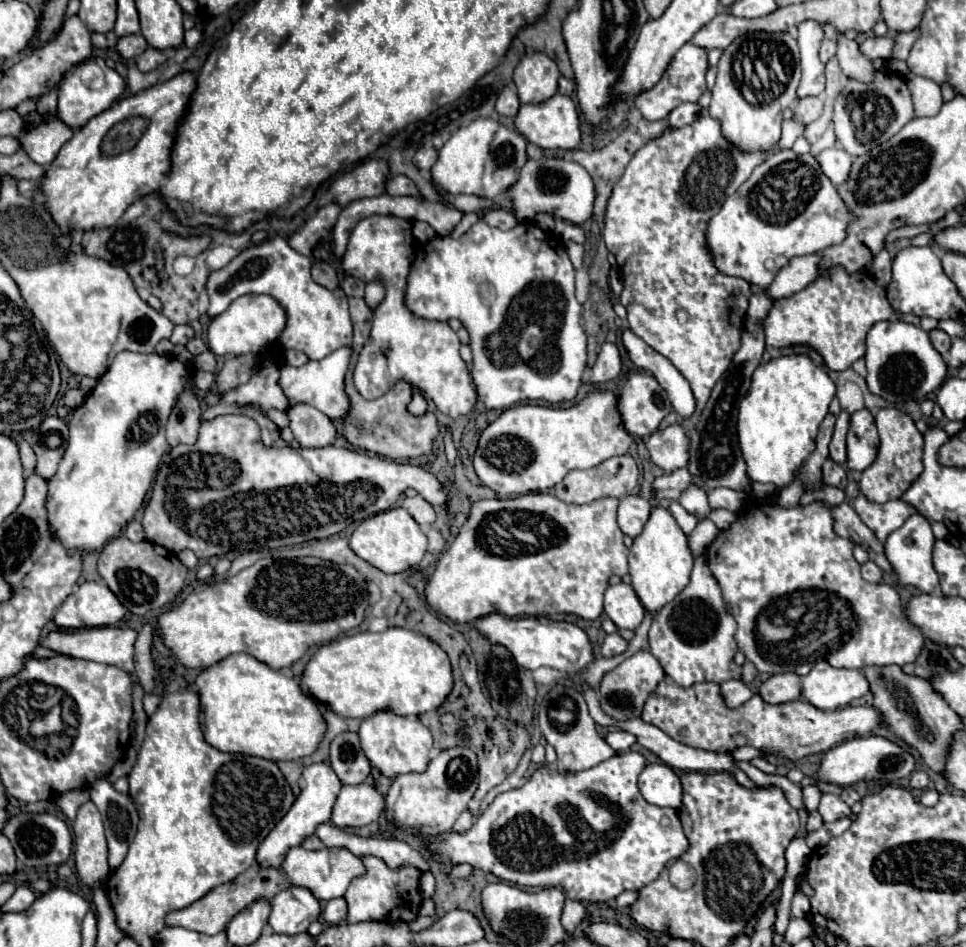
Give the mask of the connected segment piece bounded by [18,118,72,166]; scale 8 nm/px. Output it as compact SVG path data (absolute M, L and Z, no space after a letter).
M48 118L30 132L24 132L18 140L36 164L48 166L52 158L56 158L64 142L68 142L68 138L72 138L72 128L56 118Z

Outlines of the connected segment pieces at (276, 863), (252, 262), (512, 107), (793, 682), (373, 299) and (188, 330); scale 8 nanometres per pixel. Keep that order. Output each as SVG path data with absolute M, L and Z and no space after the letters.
M322 762L322 764L312 764L304 768L304 788L300 792L300 796L296 798L294 806L288 810L288 814L274 826L274 830L260 842L258 850L256 850L256 864L260 868L282 868L284 856L292 846L300 846L304 842L306 836L314 834L314 830L322 824L322 822L330 822L330 814L332 814L332 806L338 798L338 792L342 788L342 782L338 780L336 772L330 768L330 764Z
M282 236L264 240L242 250L228 266L210 272L206 280L208 318L220 316L242 292L266 292L274 296L288 312L288 322L282 332L282 350L302 350L310 360L326 358L332 350L352 344L352 322L348 314L348 296L342 288L328 290L316 284L310 276L310 258L298 254Z
M506 84L496 100L496 112L502 116L516 116L516 110L520 108L520 100L516 94L514 84Z
M774 674L760 686L760 696L770 704L782 704L798 700L802 694L798 674Z
M370 282L370 284L366 284L366 296L364 296L364 300L366 300L366 304L368 304L372 310L382 302L382 298L384 298L384 288L380 286L380 282Z
M178 324L178 326L174 326L174 332L172 332L170 342L172 344L186 344L194 336L196 334L194 334L194 328L190 324Z

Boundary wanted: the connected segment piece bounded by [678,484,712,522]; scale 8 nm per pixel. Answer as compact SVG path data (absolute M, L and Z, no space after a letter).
M692 484L688 490L684 490L684 494L678 498L678 502L698 518L698 522L706 520L710 516L710 506L708 506L708 496L702 488L698 488L696 484Z

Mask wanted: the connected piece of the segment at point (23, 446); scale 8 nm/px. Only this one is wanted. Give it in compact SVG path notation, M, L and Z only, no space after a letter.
M24 440L18 442L18 448L20 448L20 458L22 458L24 470L26 470L26 472L34 472L34 468L36 468L36 454L34 454L34 450L32 450L30 444L24 442Z

